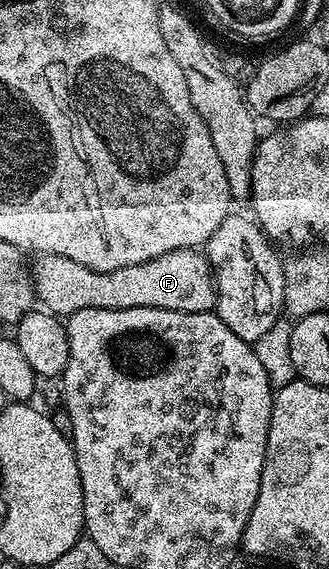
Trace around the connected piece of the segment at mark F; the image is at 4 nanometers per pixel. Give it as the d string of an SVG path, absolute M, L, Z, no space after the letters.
M181 248L160 254L136 266L124 266L111 272L93 272L72 258L44 256L32 264L34 295L45 311L68 318L76 310L128 310L129 308L159 308L177 312L214 312L218 291L214 289L214 272L205 255L196 248Z

